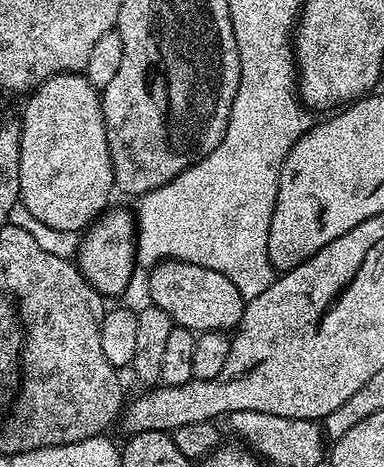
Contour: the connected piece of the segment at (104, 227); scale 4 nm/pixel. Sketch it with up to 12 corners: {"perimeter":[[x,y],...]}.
{"perimeter":[[109,207],[79,245],[80,274],[119,298],[138,268],[136,218]]}

